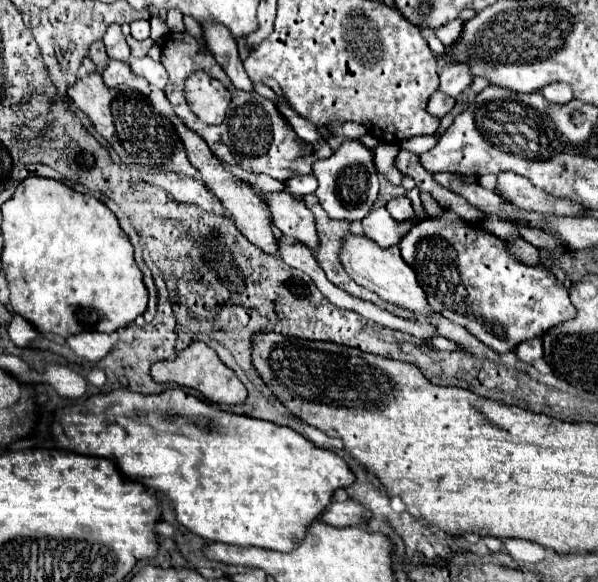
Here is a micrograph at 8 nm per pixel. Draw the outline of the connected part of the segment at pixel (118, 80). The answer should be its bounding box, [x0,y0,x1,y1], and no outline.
[103,60,149,94]

